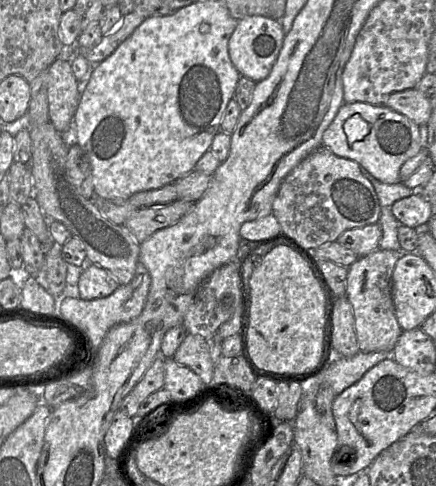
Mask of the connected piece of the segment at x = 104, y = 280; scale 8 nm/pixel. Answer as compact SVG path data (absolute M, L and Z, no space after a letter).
M87 263L80 275L78 287L82 300L94 300L111 295L119 283L106 270L98 265Z

